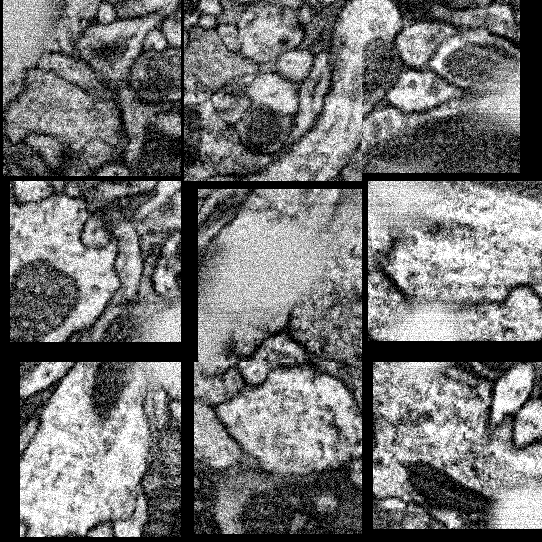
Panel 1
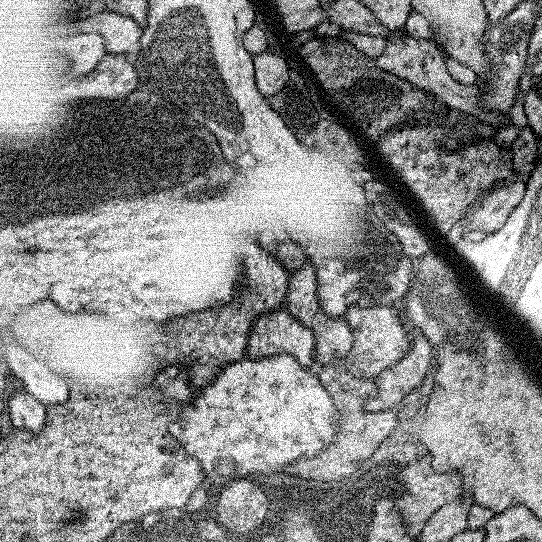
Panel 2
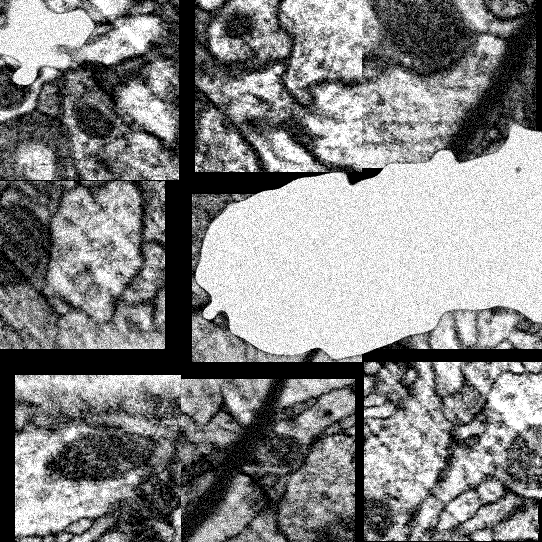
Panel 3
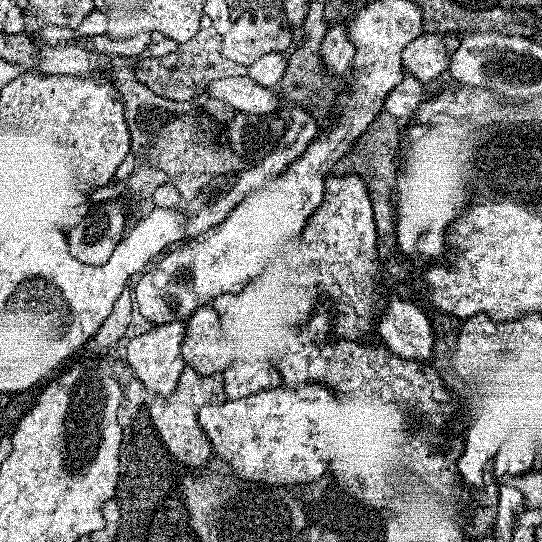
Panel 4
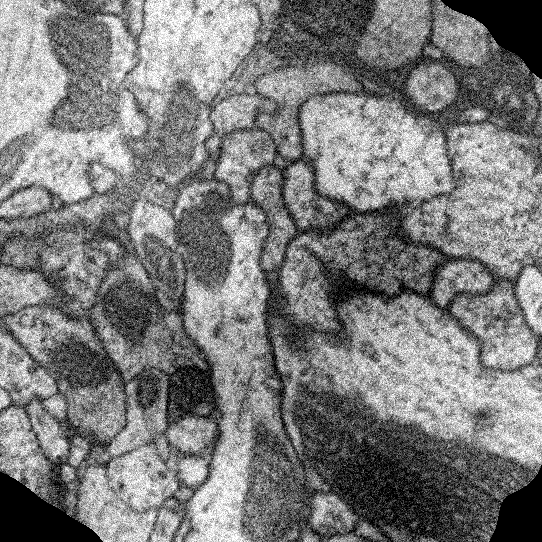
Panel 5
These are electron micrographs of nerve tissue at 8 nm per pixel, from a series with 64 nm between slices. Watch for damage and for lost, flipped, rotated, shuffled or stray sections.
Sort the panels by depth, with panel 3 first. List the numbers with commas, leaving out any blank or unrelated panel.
3, 4, 1, 5, 2

